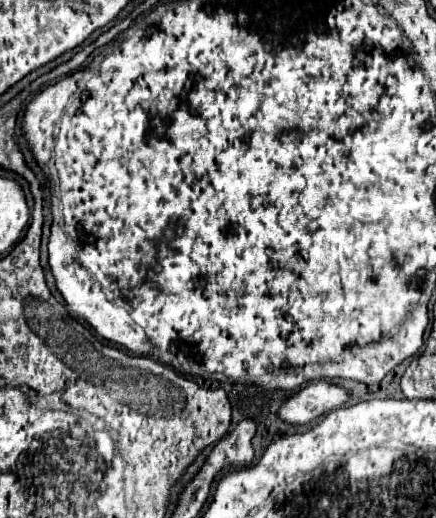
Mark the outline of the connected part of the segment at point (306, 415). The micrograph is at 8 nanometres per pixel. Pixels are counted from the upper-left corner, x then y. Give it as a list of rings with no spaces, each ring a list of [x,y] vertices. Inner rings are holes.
[[[324,380],[310,382],[300,392],[286,398],[276,416],[278,420],[286,424],[308,424],[310,420],[316,420],[318,416],[340,408],[348,400],[348,394],[334,384],[328,384]]]

